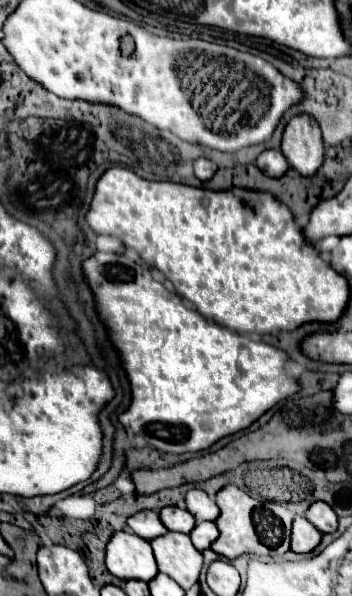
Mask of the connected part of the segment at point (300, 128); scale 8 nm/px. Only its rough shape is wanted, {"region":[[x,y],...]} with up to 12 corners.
{"region":[[293,117],[281,151],[289,165],[311,177],[325,147],[317,121]]}

